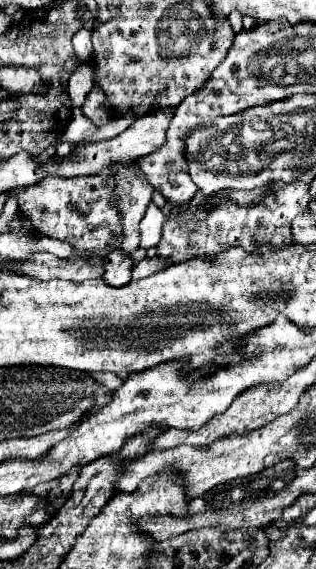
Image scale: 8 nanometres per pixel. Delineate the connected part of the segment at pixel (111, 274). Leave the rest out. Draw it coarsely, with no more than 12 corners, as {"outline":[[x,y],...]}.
{"outline":[[113,251],[105,257],[107,285],[121,287],[131,281],[133,261]]}

